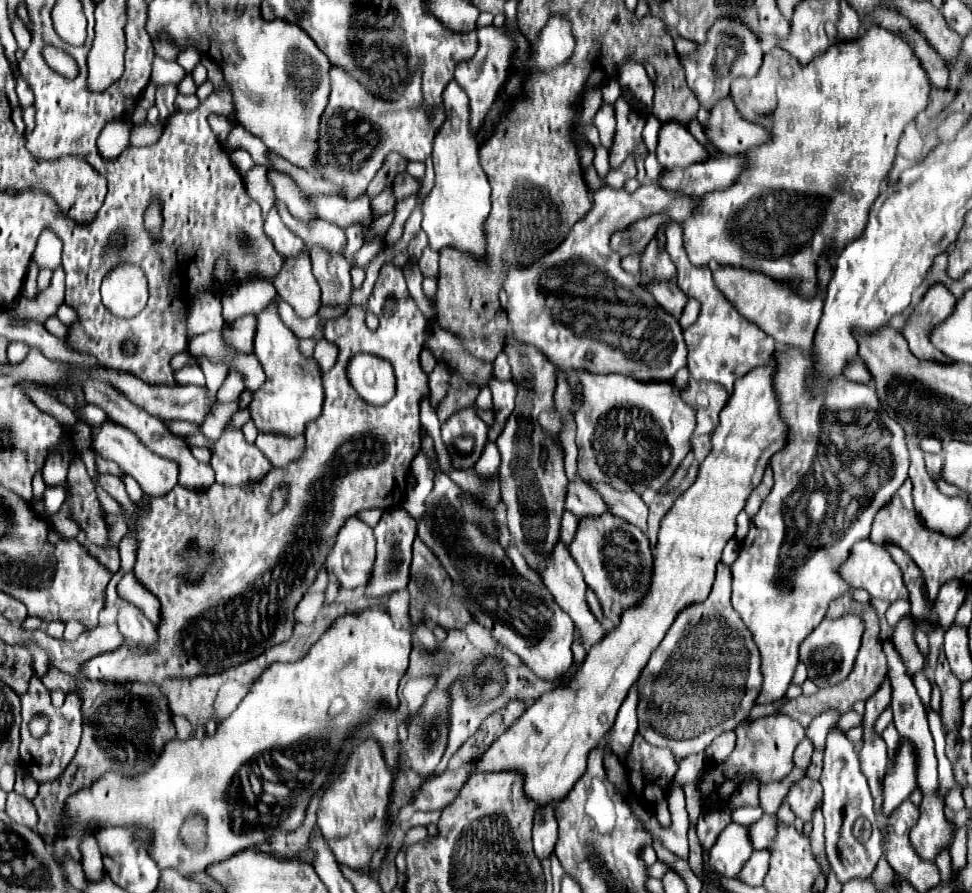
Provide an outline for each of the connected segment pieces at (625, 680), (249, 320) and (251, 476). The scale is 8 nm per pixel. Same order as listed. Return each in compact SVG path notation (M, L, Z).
M771 358L765 366L737 380L731 398L721 410L721 422L711 436L711 452L699 464L697 480L689 490L685 490L673 502L671 510L661 520L657 544L653 546L653 576L651 576L649 592L637 604L633 604L621 614L621 622L615 628L611 628L601 642L591 646L585 662L569 676L567 682L563 682L553 692L547 692L541 698L537 698L535 704L529 706L517 718L517 722L491 744L491 748L473 766L473 774L519 770L525 774L525 794L531 800L535 800L537 806L553 804L553 800L561 800L561 796L565 796L573 788L573 784L583 776L589 750L597 748L599 742L607 736L607 732L615 724L615 716L619 712L619 706L627 698L629 688L639 678L651 652L659 646L659 642L663 640L665 632L669 630L677 614L691 604L703 602L705 596L709 596L713 576L715 576L715 566L721 560L721 552L725 544L735 534L735 518L745 508L745 502L753 492L753 488L761 484L761 478L769 460L785 444L789 426L779 416L779 402L773 388L773 372L775 372L775 360Z
M241 316L231 324L229 332L223 332L223 342L235 350L237 354L253 352L253 332L255 332L255 316Z
M233 426L223 428L221 438L213 446L210 465L219 484L257 482L273 468L253 444L245 442L243 432Z

